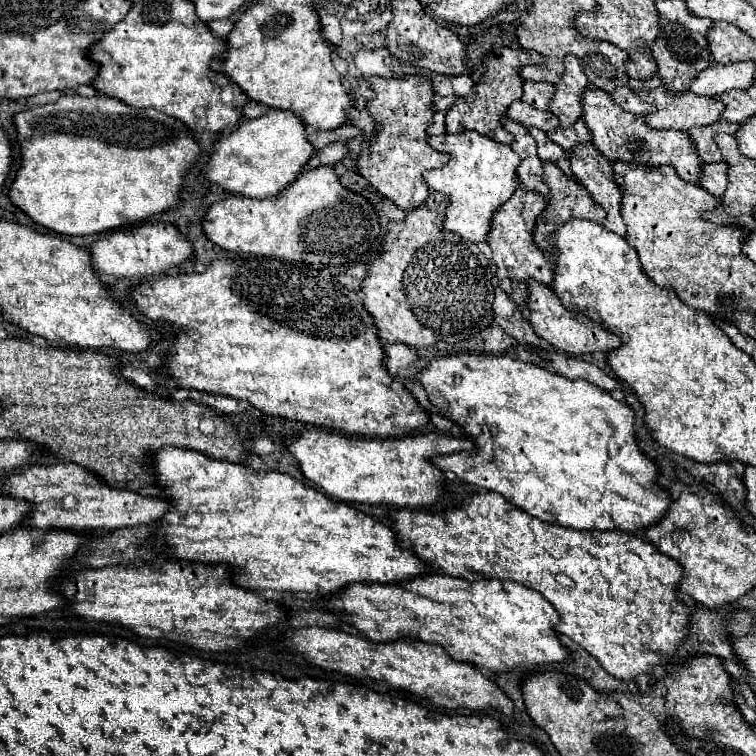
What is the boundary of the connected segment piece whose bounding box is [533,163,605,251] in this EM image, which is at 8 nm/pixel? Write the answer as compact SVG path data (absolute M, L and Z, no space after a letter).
M545 163L545 173L543 173L543 183L549 187L551 191L551 199L547 201L547 207L545 211L539 215L537 219L537 227L535 227L535 233L533 233L533 239L535 243L547 251L547 249L555 249L553 243L549 241L549 235L553 235L559 227L563 227L567 221L571 219L589 219L589 221L597 221L597 223L603 223L605 219L605 209L601 209L601 205L597 205L589 193L585 193L585 187L569 177L565 177L565 173L561 169L555 169L553 165Z

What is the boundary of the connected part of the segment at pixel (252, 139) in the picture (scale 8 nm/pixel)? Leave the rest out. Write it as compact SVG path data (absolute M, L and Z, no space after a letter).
M271 109L257 119L245 119L239 129L223 137L203 169L203 175L231 193L265 199L279 195L303 171L317 149L307 139L307 125L291 111Z

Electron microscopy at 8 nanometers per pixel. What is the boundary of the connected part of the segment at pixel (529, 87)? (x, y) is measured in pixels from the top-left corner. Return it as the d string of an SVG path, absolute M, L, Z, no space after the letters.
M525 81L525 95L523 95L523 101L527 101L529 105L533 105L535 109L545 109L549 111L549 103L551 103L551 97L555 95L553 93L553 85L549 83L535 83L535 81Z

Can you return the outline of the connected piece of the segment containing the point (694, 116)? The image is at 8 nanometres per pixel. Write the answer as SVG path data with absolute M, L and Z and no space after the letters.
M652 89L649 91L635 91L647 103L657 107L655 113L647 115L647 125L655 129L679 129L689 131L691 127L711 125L721 119L725 105L713 97L701 97L691 91L685 95L673 97L667 89Z

